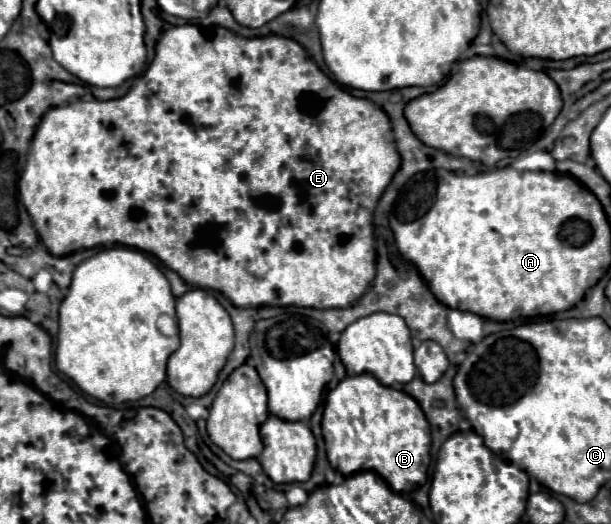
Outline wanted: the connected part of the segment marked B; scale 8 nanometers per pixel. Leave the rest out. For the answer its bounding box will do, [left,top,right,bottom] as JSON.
[323,374,431,494]

